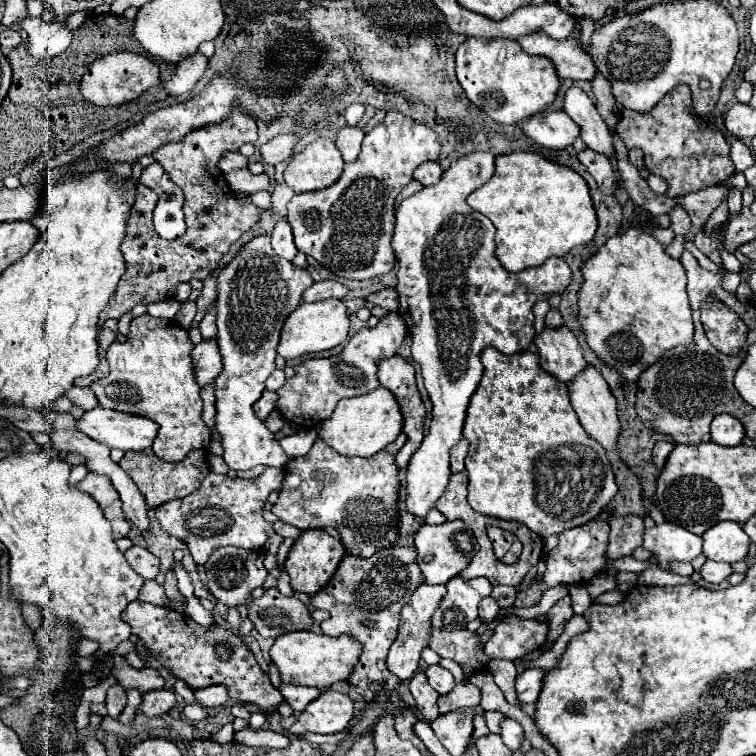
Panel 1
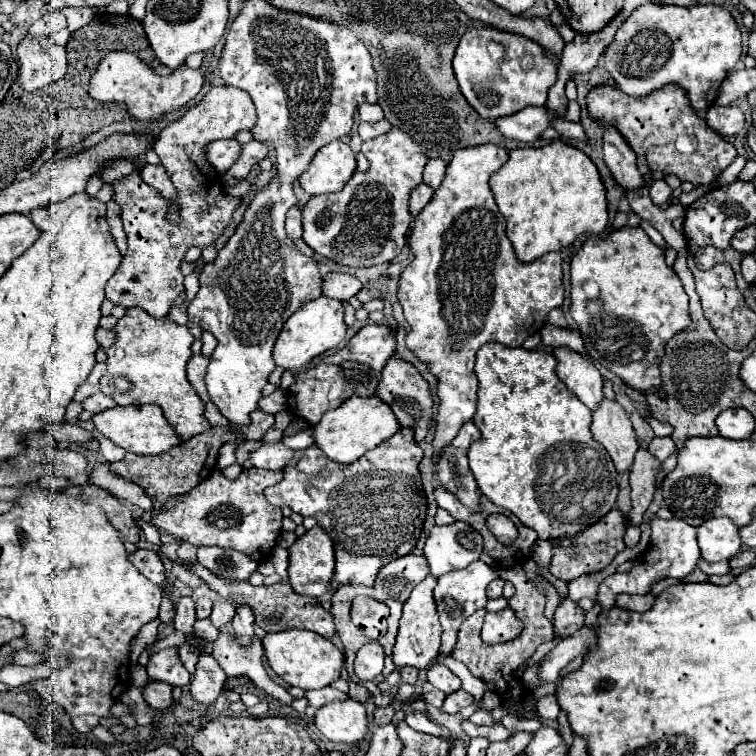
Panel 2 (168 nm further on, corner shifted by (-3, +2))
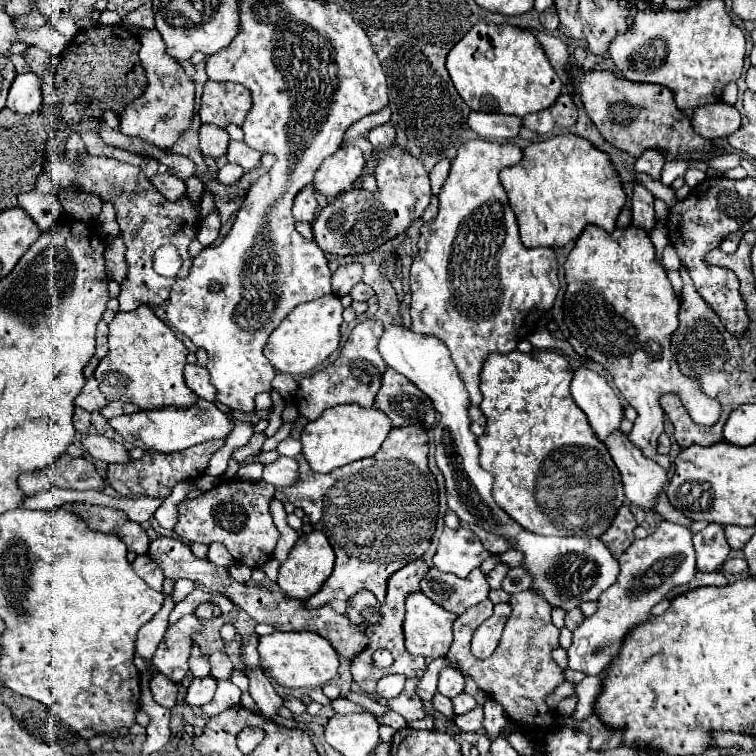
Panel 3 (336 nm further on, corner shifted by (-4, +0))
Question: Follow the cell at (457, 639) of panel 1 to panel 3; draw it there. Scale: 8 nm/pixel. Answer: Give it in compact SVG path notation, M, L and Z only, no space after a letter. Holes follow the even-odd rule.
M535 590L513 594L509 598L509 604L513 608L513 614L501 636L499 650L495 650L493 656L489 656L487 660L477 660L469 650L473 632L491 614L489 600L469 608L463 616L455 620L455 640L447 656L453 664L459 664L463 674L471 676L477 682L477 686L485 694L489 694L491 700L503 706L507 716L515 720L523 732L529 732L533 738L537 736L535 740L539 740L557 724L557 716L547 708L545 696L565 680L561 668L551 660L551 650L559 646L559 630L551 622L551 606L547 606L547 600L541 594L535 594Z

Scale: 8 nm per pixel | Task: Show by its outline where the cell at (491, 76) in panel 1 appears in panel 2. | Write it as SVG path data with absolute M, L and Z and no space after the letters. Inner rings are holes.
M492 26L466 30L456 48L452 68L464 98L486 120L516 114L526 106L544 106L558 70L554 60L534 40Z

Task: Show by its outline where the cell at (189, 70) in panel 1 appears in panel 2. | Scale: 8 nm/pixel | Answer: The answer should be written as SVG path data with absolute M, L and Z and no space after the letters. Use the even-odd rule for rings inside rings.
M113 51L102 60L98 72L92 76L90 96L100 102L124 102L130 118L138 122L156 122L166 114L180 110L188 104L202 88L204 78L200 70L190 70L188 66L178 66L170 76L159 76L136 54L126 51Z

